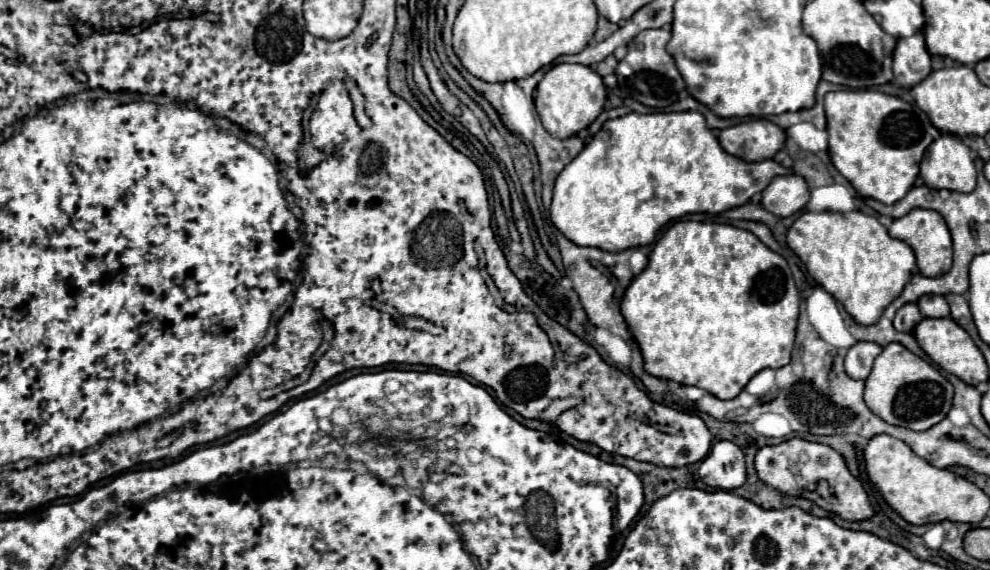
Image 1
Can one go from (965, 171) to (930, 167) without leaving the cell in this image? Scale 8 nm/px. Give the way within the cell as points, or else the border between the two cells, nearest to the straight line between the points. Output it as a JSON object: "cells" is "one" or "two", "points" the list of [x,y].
{"cells":"one","points":[[948,168]]}

